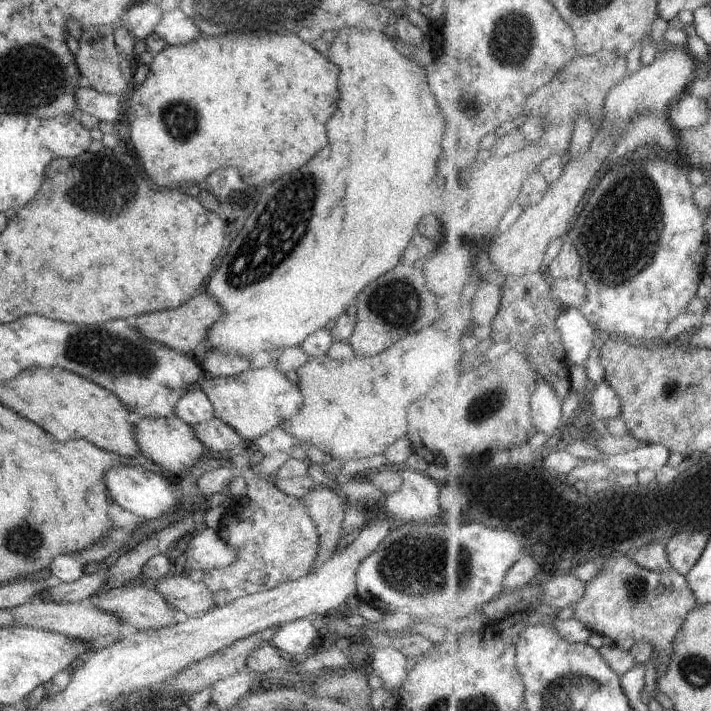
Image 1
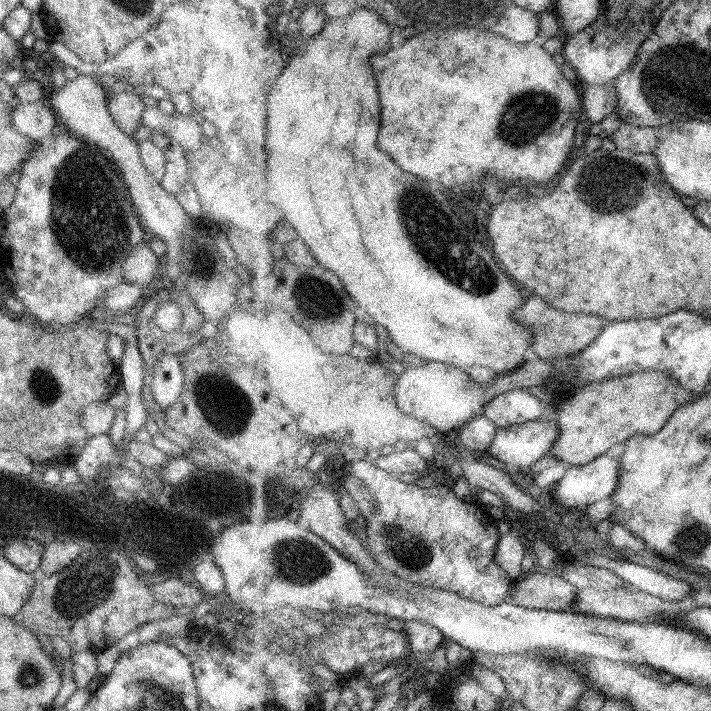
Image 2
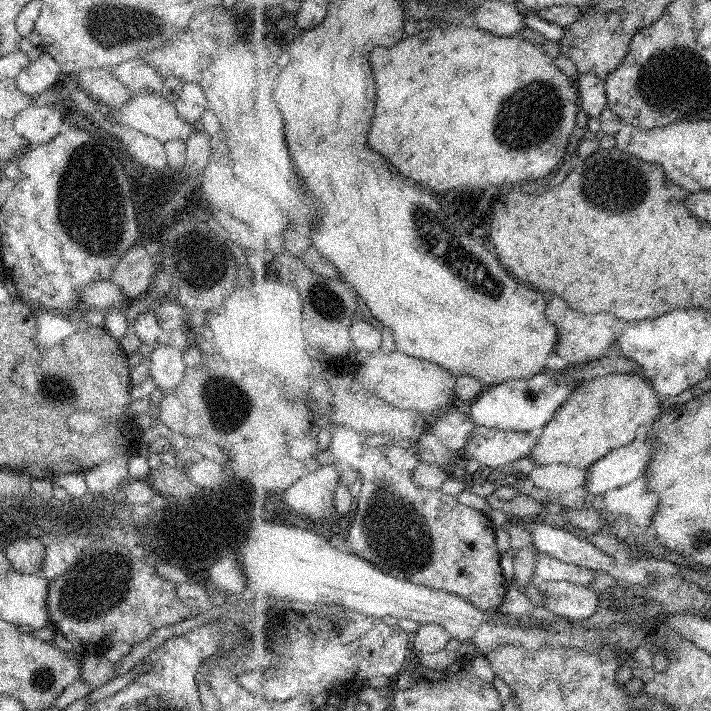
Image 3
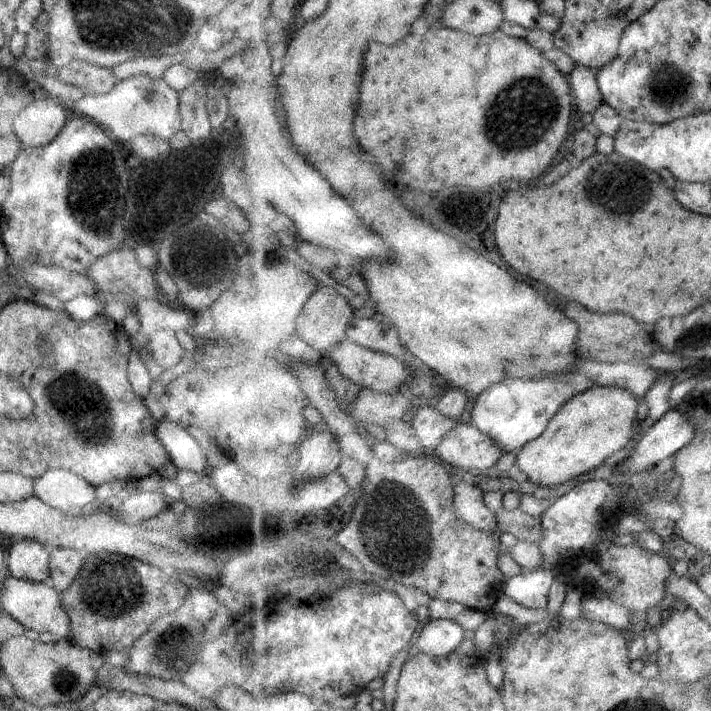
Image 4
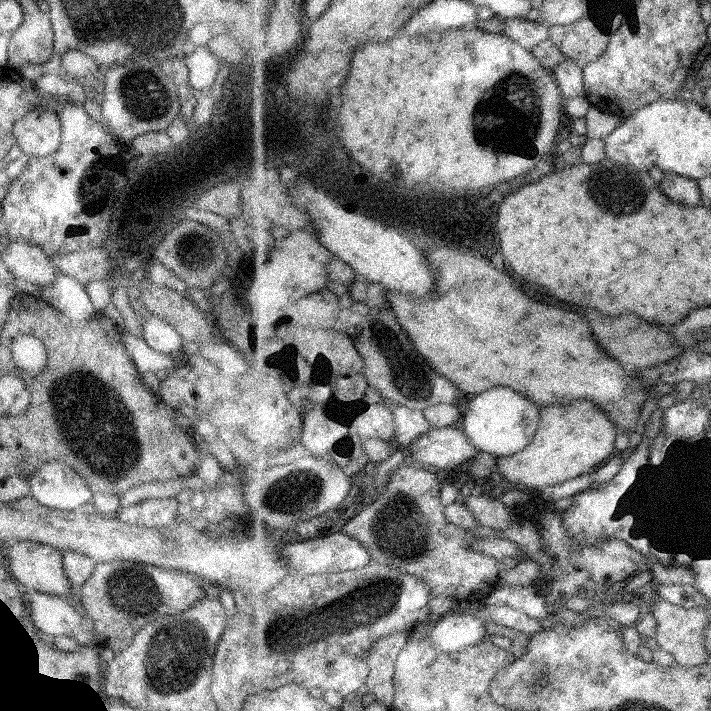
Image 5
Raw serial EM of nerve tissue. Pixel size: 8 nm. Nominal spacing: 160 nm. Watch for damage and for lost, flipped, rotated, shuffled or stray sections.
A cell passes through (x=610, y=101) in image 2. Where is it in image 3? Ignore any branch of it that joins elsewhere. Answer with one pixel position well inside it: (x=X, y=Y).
(x=593, y=93)

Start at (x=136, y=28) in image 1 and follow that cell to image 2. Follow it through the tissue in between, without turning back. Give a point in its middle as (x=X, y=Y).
(x=536, y=0)

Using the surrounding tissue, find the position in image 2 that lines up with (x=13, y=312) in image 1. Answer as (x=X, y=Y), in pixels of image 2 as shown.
(x=697, y=312)

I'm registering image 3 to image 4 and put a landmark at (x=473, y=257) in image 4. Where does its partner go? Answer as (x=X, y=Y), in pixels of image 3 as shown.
(x=473, y=257)

